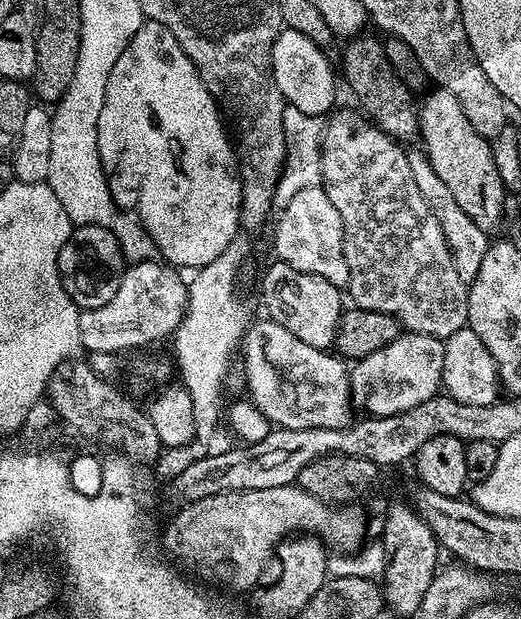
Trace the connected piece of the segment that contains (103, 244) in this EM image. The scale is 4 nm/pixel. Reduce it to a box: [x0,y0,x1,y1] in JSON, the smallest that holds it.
[58,225,126,309]

